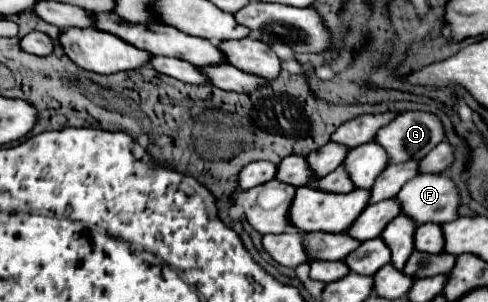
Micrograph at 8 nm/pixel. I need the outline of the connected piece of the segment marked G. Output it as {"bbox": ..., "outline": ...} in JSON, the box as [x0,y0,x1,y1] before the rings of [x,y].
{"bbox":[373,112,443,166],"outline":[[[405,112],[383,126],[373,142],[387,152],[389,166],[405,160],[421,160],[439,142],[443,142],[443,124],[429,112]]]}

